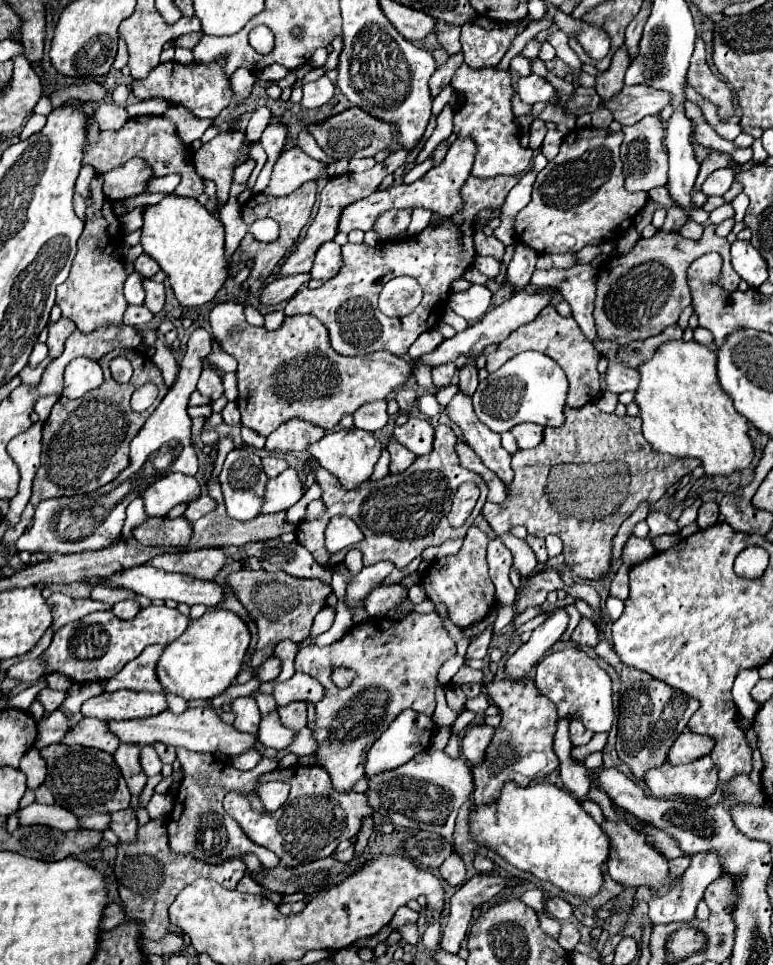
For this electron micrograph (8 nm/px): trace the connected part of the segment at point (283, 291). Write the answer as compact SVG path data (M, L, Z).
M300 273L300 275L286 275L280 277L272 283L268 283L260 295L260 301L264 305L272 305L272 303L282 303L288 301L304 283L308 283L312 279L310 273Z

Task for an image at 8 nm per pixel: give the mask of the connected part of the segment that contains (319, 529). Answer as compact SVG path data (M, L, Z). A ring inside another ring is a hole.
M438 425L434 429L434 445L428 455L416 457L416 461L412 463L412 467L408 467L408 471L402 471L400 475L390 473L390 475L378 479L376 483L372 483L372 481L362 483L360 487L356 487L356 491L344 491L344 487L340 487L340 483L336 483L336 477L332 473L318 467L316 481L322 487L322 501L326 505L326 515L316 521L298 523L298 527L296 527L298 543L314 555L318 565L334 567L334 565L342 563L344 555L348 553L350 547L346 547L338 553L330 553L324 547L324 529L334 515L346 515L346 517L354 519L354 523L364 533L364 539L358 541L356 545L352 545L362 551L364 567L374 565L382 559L388 559L398 569L402 569L412 559L416 559L426 547L442 545L446 539L458 539L458 537L464 539L466 531L470 529L470 525L482 511L482 505L486 503L488 489L486 489L486 483L480 479L480 475L476 475L460 465L460 459L456 455L456 441L458 439L448 425ZM466 481L472 481L478 485L480 499L476 503L476 511L472 511L468 521L460 529L454 529L448 523L448 513L450 513L452 499L454 499L458 487Z

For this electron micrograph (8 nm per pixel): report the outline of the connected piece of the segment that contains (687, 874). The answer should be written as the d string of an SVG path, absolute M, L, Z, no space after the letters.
M708 851L708 853L700 853L700 855L692 855L692 863L690 867L684 871L680 883L664 897L658 897L651 895L650 889L647 887L639 887L636 889L633 903L637 903L639 899L649 899L649 911L648 917L654 925L658 923L672 923L672 921L692 921L694 919L694 913L696 913L696 905L702 901L702 895L704 895L704 889L722 875L722 867L720 867L720 859L716 859L716 851Z

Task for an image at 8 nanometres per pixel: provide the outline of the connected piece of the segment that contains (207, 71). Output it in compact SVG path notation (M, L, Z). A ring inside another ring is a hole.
M222 59L216 63L202 65L202 63L192 63L192 65L182 65L178 61L170 63L160 63L156 65L146 79L132 81L132 91L138 99L152 99L152 97L162 97L166 101L172 101L176 105L184 105L190 111L194 111L196 117L206 117L214 119L232 99L232 89L230 89L230 79L222 73Z

